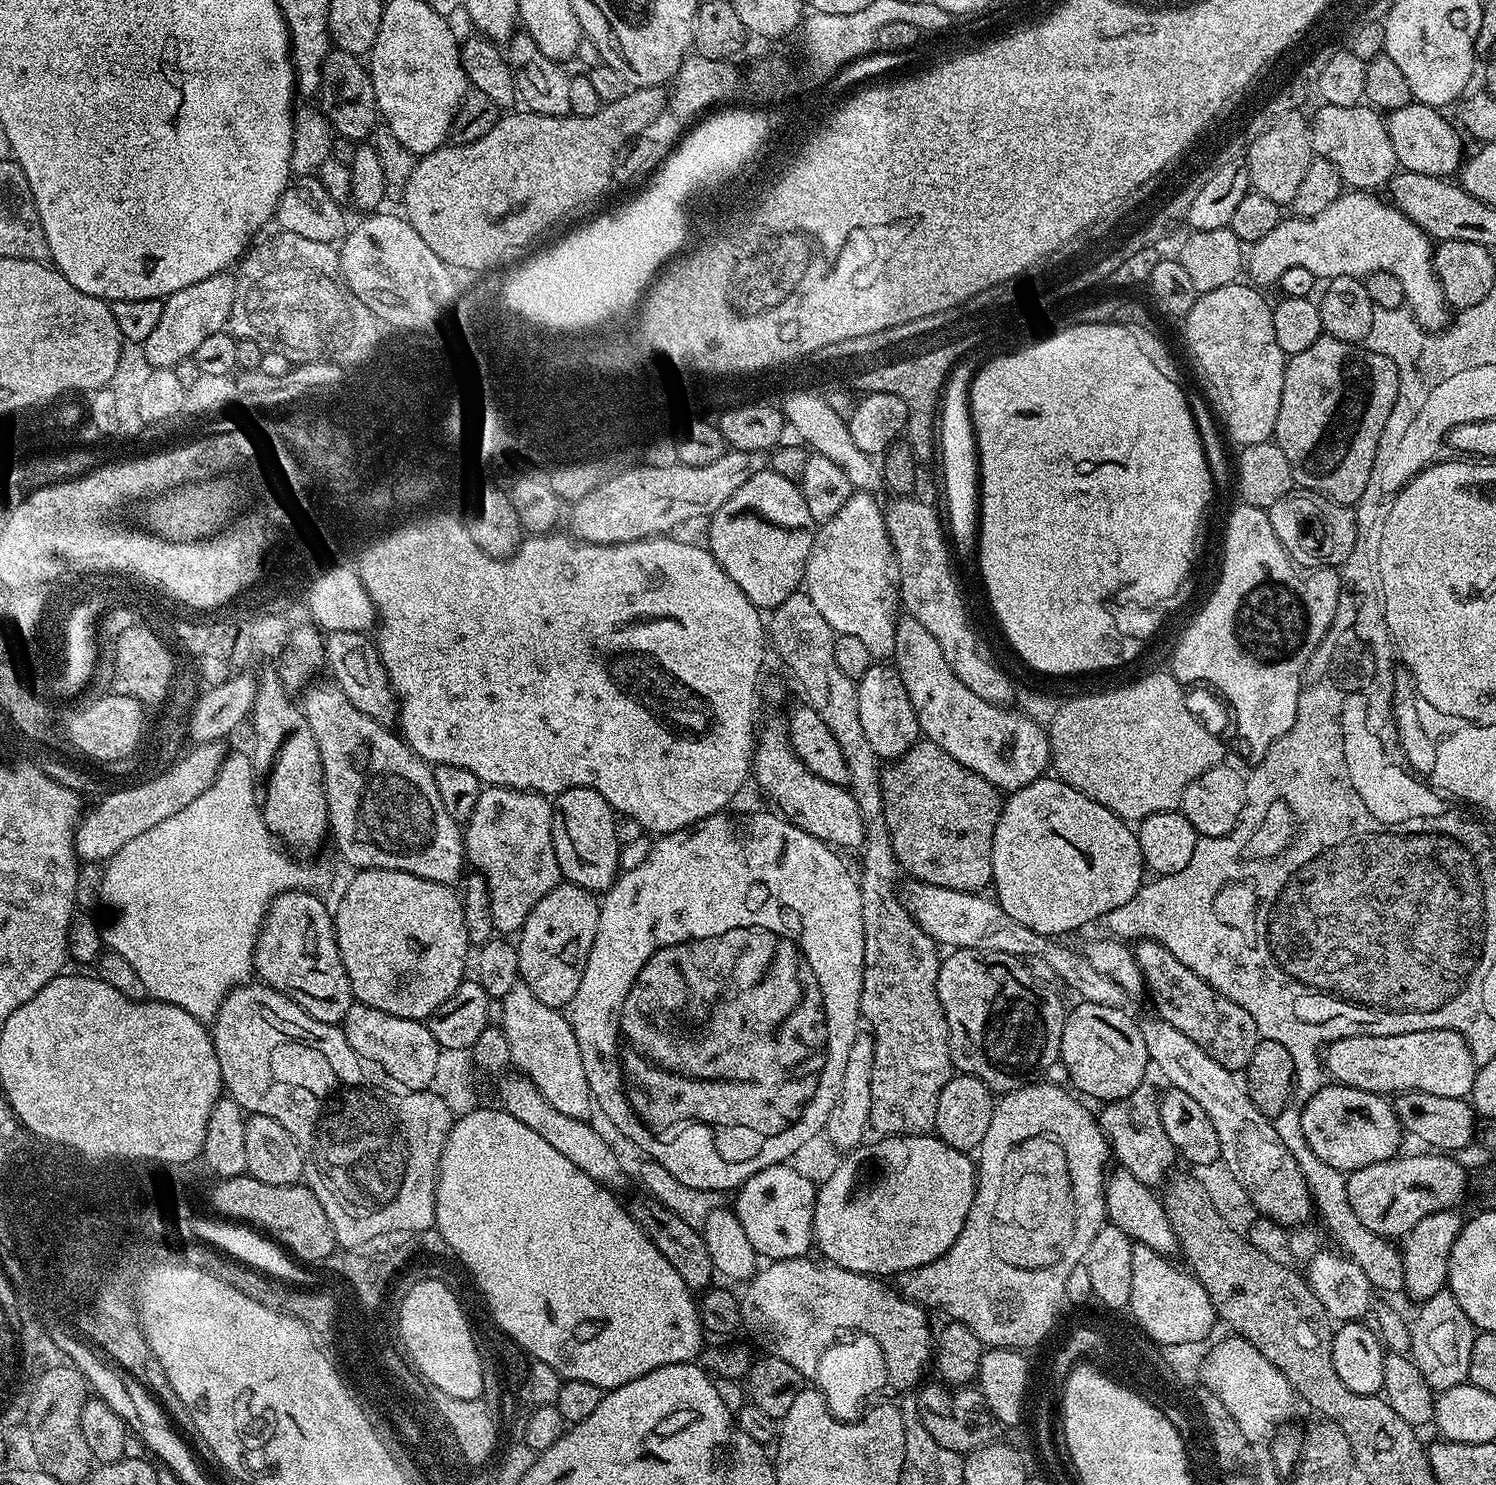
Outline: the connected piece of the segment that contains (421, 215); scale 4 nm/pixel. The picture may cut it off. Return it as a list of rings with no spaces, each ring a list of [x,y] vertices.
[[[660,86],[655,88],[632,88],[625,92],[622,98],[601,106],[598,114],[590,114],[589,116],[574,116],[571,114],[567,116],[543,116],[537,112],[519,111],[501,115],[497,119],[495,126],[482,138],[478,138],[474,142],[469,144],[449,143],[445,147],[434,150],[428,156],[419,157],[414,170],[410,174],[410,182],[406,182],[406,190],[402,201],[403,215],[406,217],[408,224],[414,226],[414,230],[418,230],[422,242],[426,242],[426,246],[430,246],[430,250],[434,250],[434,254],[438,254],[438,258],[442,258],[442,262],[453,270],[465,268],[468,272],[484,274],[495,269],[498,264],[496,263],[496,244],[500,248],[516,248],[519,244],[528,244],[535,236],[542,235],[555,220],[560,220],[567,212],[574,211],[579,204],[588,204],[595,196],[602,195],[607,190],[608,184],[613,183],[612,167],[618,150],[627,140],[632,139],[642,126],[654,122],[654,118],[658,118],[666,111],[666,92]]]

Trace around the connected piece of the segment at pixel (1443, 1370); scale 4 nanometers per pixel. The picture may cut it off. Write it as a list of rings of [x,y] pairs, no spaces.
[[[1442,1291],[1434,1294],[1431,1298],[1419,1305],[1420,1313],[1416,1321],[1411,1321],[1412,1349],[1410,1355],[1412,1360],[1422,1370],[1422,1378],[1437,1393],[1445,1392],[1465,1383],[1470,1370],[1470,1354],[1474,1350],[1474,1342],[1478,1335],[1475,1324],[1466,1318],[1466,1310],[1458,1304],[1458,1298],[1450,1291]]]

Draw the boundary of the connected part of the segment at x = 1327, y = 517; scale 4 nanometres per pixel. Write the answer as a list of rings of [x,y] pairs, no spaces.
[[[1293,487],[1292,491],[1282,494],[1278,502],[1267,508],[1270,526],[1278,534],[1278,542],[1292,555],[1293,560],[1308,568],[1326,568],[1344,563],[1354,548],[1355,511],[1347,504],[1336,504],[1322,494],[1309,488]]]

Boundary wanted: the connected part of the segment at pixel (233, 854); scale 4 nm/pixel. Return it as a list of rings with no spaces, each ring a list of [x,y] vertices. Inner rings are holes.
[[[247,751],[236,752],[233,756],[232,753],[225,755],[224,765],[218,770],[214,782],[209,788],[202,790],[202,794],[198,794],[198,798],[194,798],[194,802],[190,802],[186,810],[178,814],[170,814],[170,818],[166,818],[166,822],[158,822],[158,826],[150,826],[150,830],[138,834],[138,838],[133,838],[131,842],[126,842],[126,846],[122,846],[122,850],[118,850],[118,854],[114,854],[111,860],[107,861],[100,904],[112,911],[112,921],[109,922],[108,928],[106,924],[102,932],[105,945],[111,951],[122,954],[122,958],[126,958],[130,966],[134,966],[134,974],[138,974],[142,986],[146,986],[151,999],[178,1006],[186,1010],[186,1014],[194,1014],[194,1018],[202,1022],[211,1022],[215,1020],[225,994],[237,984],[245,983],[253,975],[252,955],[256,949],[260,927],[264,924],[264,915],[268,913],[272,899],[289,890],[320,890],[316,888],[324,884],[322,865],[312,864],[309,868],[303,868],[298,861],[291,858],[296,859],[281,847],[277,837],[272,835],[272,831],[265,826],[264,819],[260,816],[258,796],[254,791],[251,755]]]

